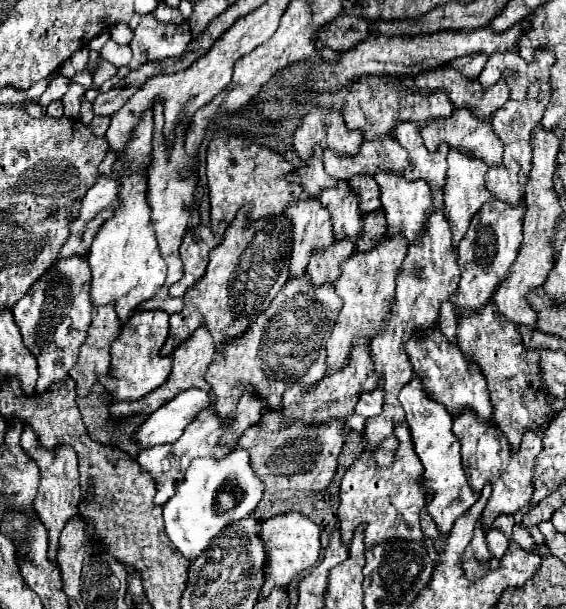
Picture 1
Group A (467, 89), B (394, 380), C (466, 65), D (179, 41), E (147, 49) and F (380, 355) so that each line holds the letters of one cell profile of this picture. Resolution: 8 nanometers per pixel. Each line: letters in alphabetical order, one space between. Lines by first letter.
A
B F
C
D E

